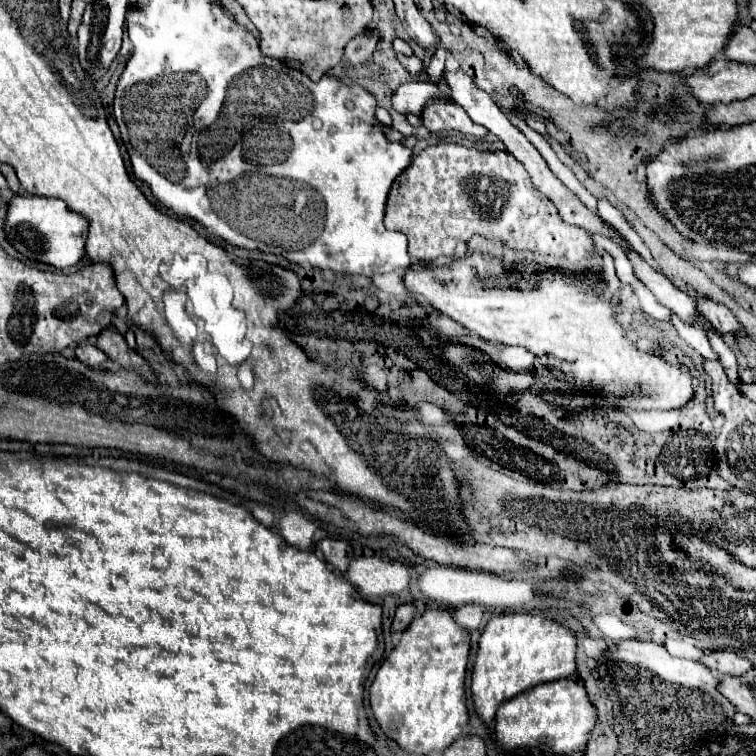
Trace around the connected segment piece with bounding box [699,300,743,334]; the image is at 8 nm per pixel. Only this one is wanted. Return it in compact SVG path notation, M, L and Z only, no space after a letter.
M701 300L699 302L699 312L703 312L703 316L707 316L707 320L711 320L711 326L719 332L739 334L743 330L741 324L735 320L735 316L725 306L713 304L709 300Z

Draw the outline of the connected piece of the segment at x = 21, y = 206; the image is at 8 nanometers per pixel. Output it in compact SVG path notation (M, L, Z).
M13 196L7 204L5 236L11 246L27 260L37 260L55 268L67 268L85 256L83 246L87 238L87 220L69 212L69 208L55 198Z

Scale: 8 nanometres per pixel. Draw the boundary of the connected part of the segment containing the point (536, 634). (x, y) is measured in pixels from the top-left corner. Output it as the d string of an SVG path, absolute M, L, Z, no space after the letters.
M499 614L493 616L481 638L471 672L471 696L477 718L493 724L497 708L507 700L539 684L575 676L575 634L541 614Z

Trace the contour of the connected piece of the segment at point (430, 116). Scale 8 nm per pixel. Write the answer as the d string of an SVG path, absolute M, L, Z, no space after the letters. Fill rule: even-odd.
M431 102L423 112L423 126L429 132L443 132L443 130L457 130L461 134L483 138L487 128L475 124L463 108L455 102Z

